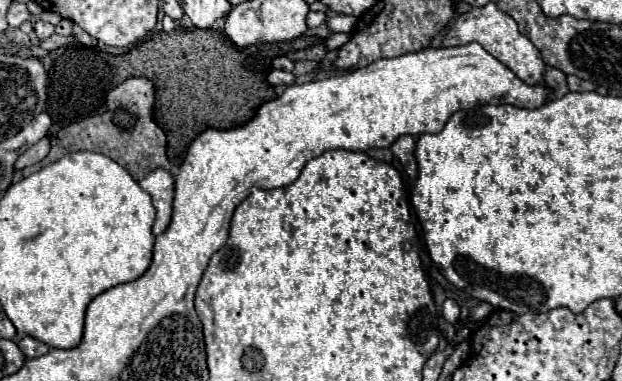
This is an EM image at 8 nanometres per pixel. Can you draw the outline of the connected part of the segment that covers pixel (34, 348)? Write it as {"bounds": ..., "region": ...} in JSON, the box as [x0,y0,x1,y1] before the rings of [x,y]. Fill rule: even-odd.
{"bounds":[18,337,48,357],"region":[[[24,337],[20,343],[18,343],[20,351],[26,355],[26,357],[40,357],[44,353],[48,353],[48,345],[32,339],[32,337]]]}

